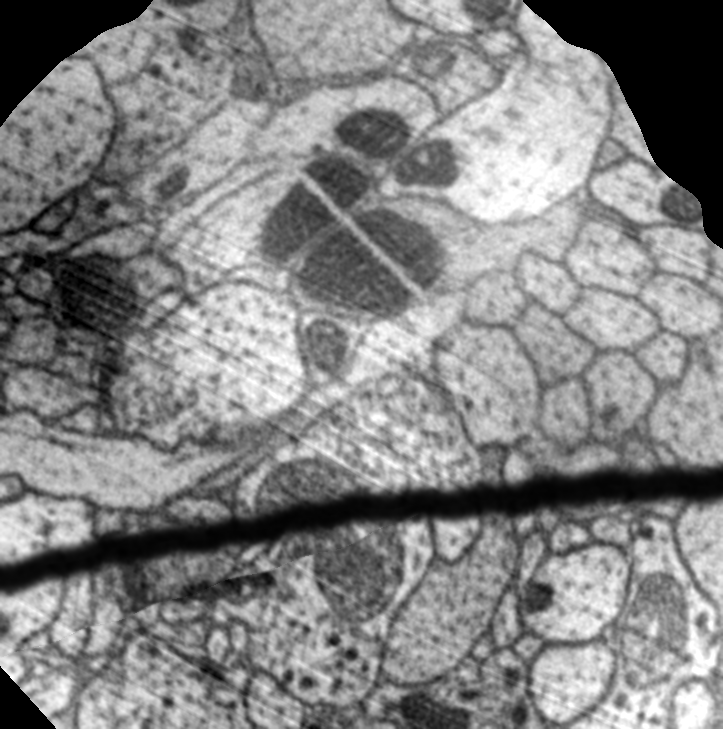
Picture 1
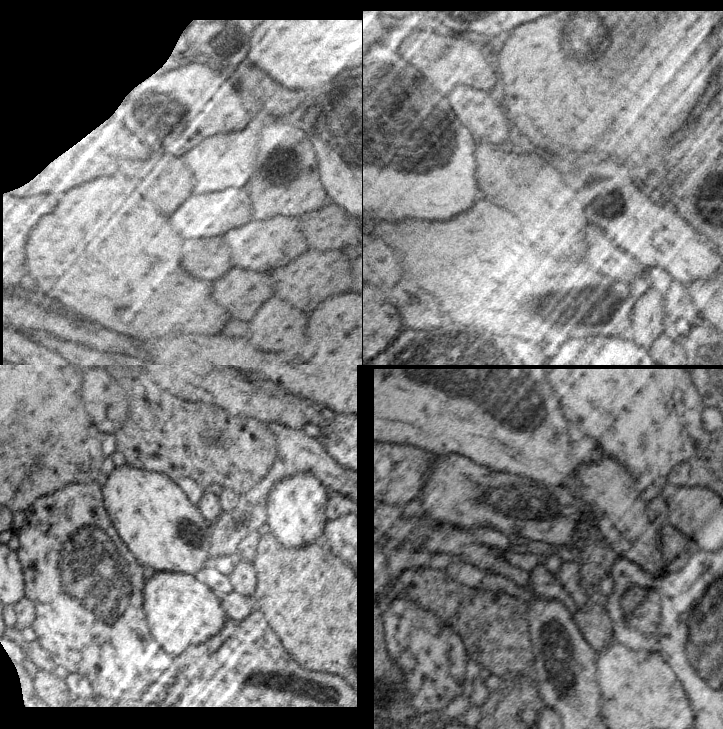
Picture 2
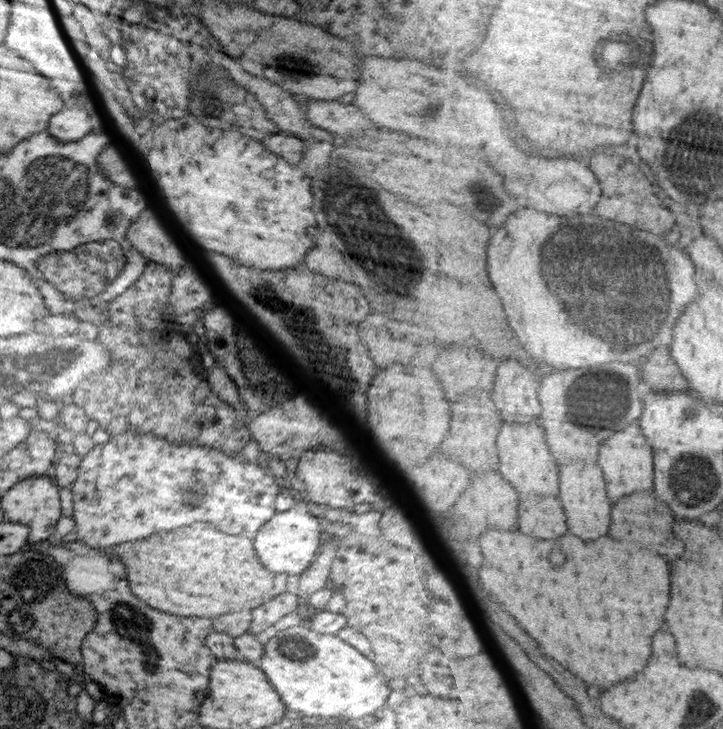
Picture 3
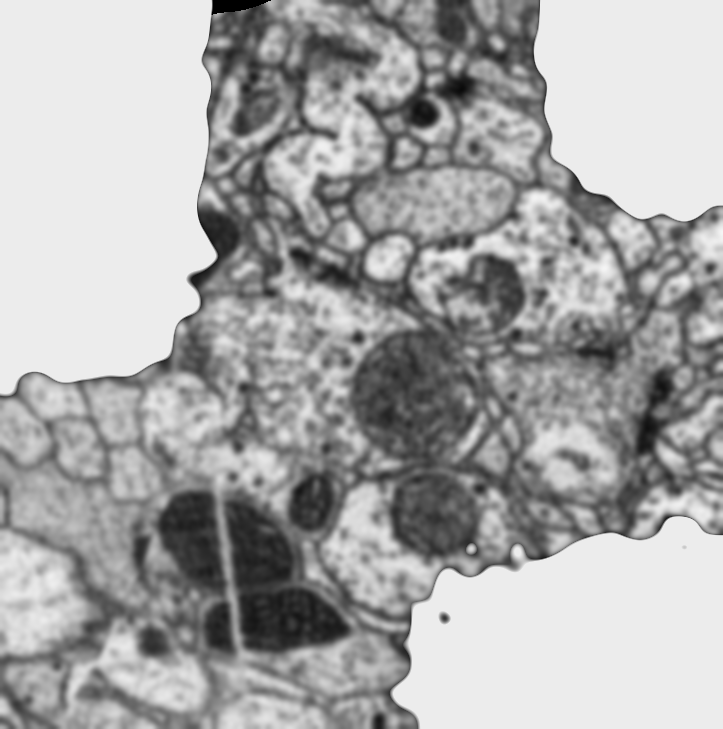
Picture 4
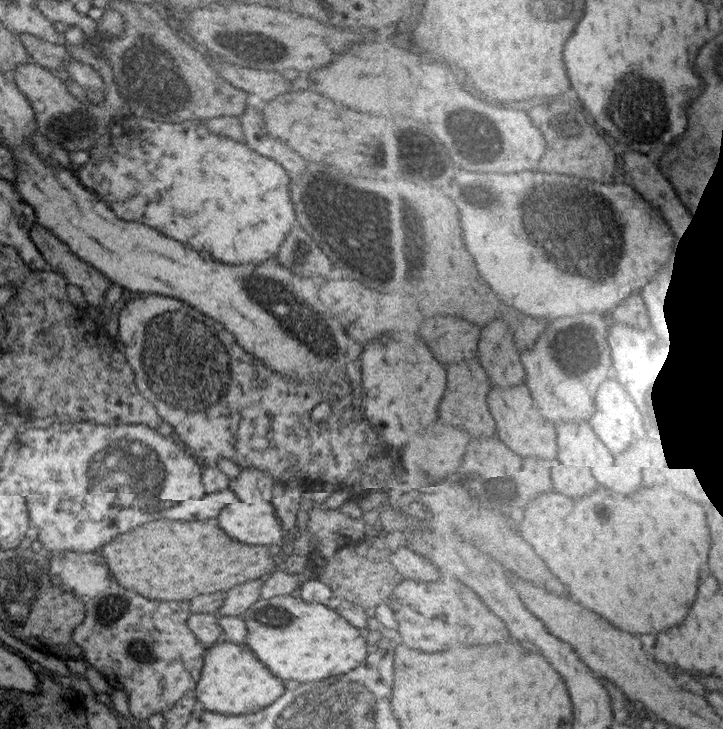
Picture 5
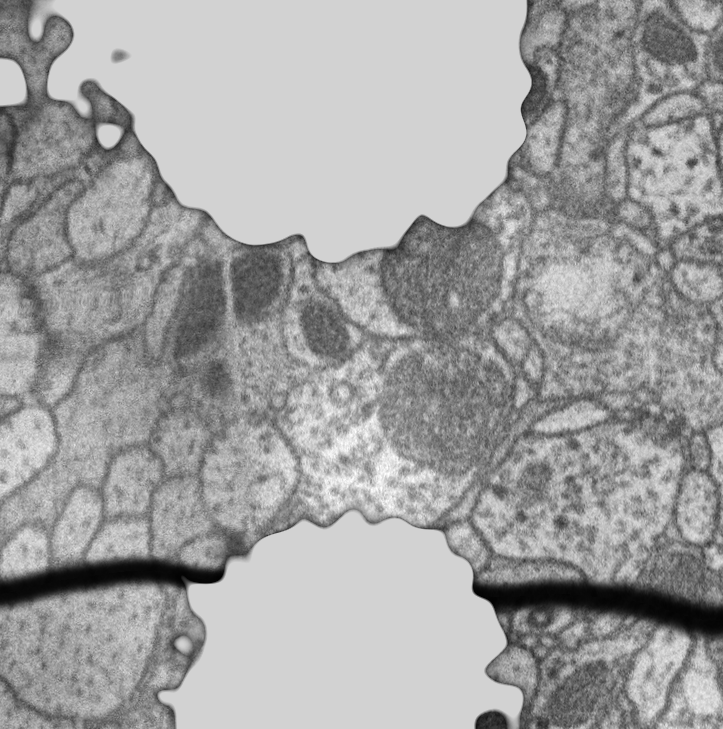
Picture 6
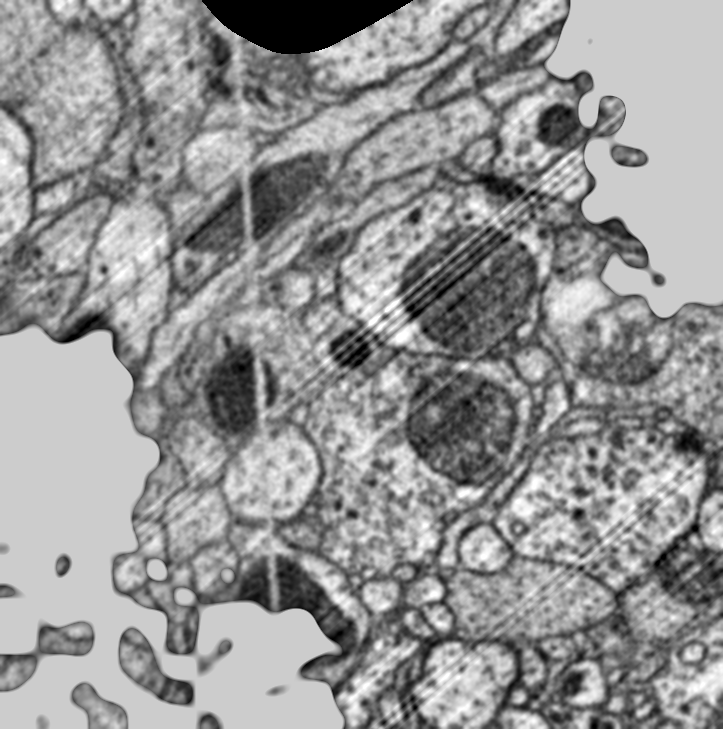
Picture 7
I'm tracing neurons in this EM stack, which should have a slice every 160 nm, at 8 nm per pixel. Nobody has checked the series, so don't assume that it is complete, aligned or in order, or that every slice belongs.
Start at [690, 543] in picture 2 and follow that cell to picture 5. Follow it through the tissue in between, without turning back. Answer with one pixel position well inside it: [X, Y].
[56, 256]

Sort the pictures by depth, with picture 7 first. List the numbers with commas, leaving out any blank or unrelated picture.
7, 6, 4, 1, 5, 3, 2

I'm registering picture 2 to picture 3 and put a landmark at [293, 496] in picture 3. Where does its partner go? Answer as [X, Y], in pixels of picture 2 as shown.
[337, 497]

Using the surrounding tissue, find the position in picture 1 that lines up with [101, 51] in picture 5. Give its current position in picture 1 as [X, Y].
[34, 311]

